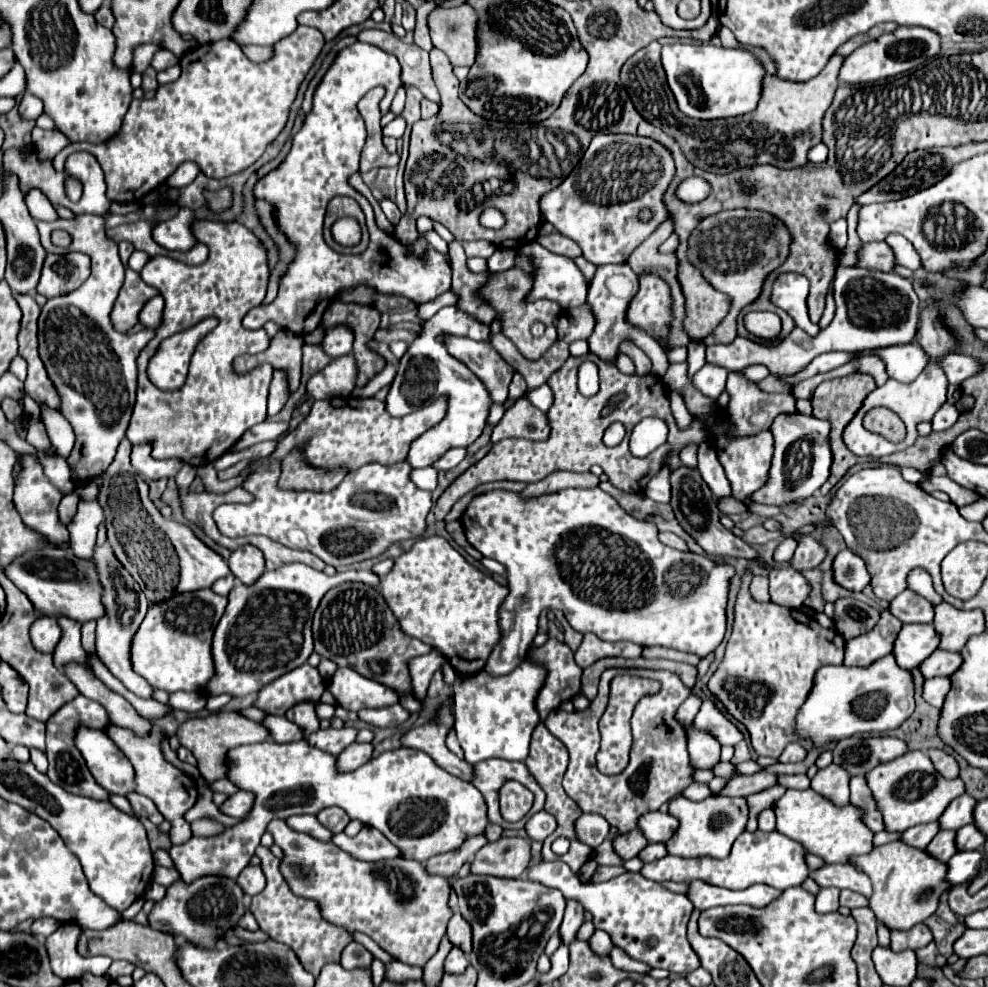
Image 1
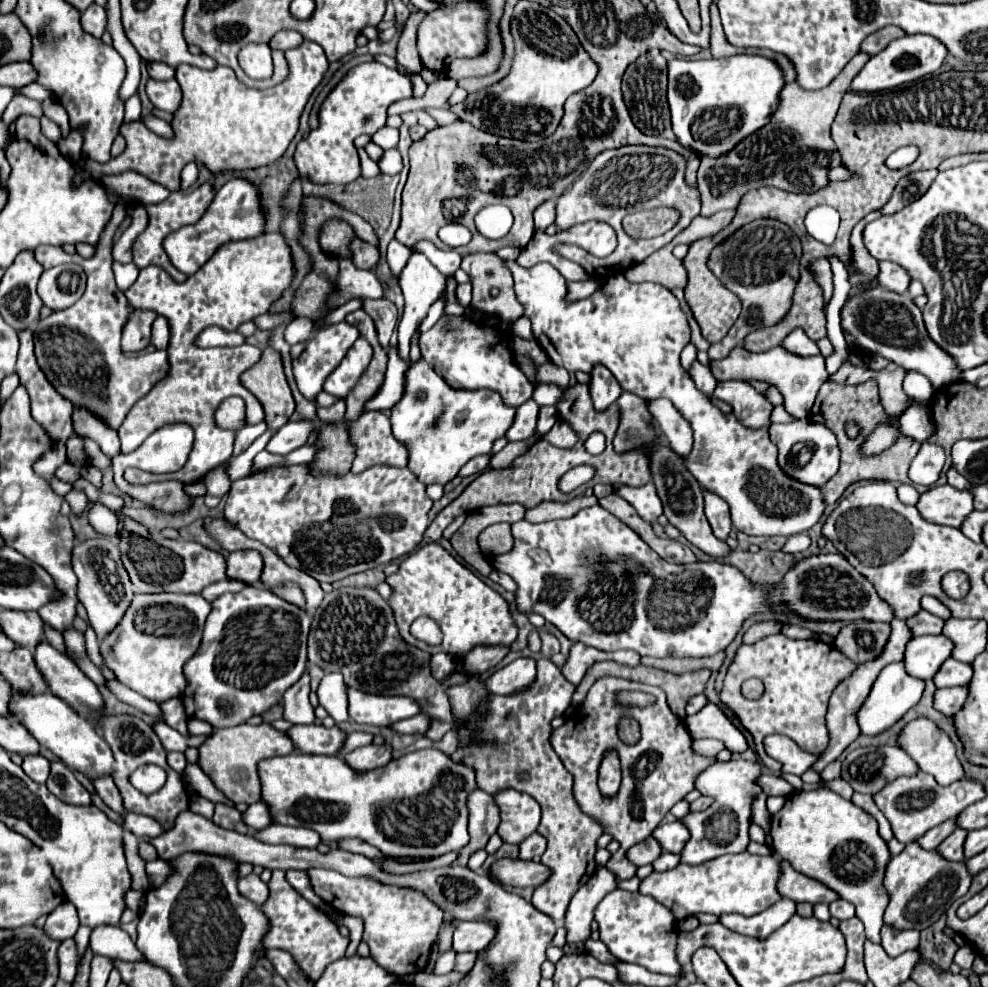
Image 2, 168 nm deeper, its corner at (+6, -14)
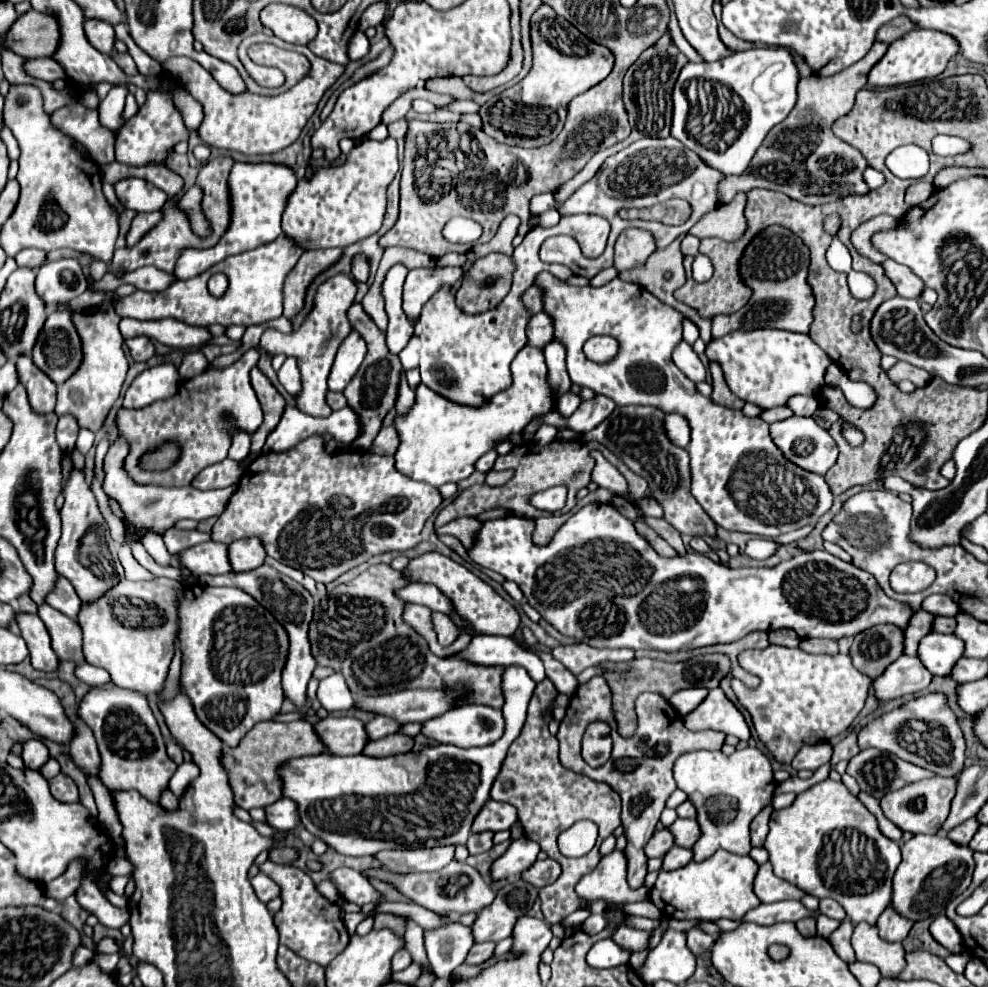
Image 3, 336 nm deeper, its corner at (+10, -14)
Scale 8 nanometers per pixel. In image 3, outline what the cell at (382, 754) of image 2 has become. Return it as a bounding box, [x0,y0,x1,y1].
[362,734,414,758]

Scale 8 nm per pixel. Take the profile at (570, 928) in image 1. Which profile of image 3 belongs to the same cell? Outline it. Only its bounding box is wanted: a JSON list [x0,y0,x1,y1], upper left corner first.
[576,850,648,904]

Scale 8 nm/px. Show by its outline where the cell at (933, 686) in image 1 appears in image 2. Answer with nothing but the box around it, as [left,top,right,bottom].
[934,686,968,716]

